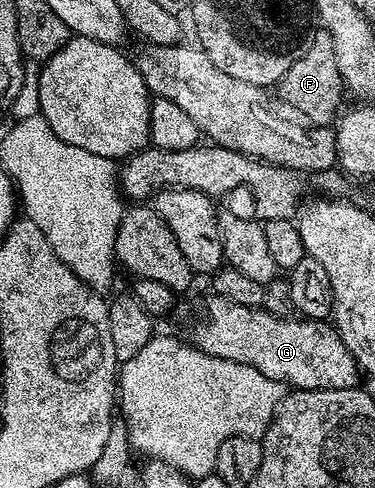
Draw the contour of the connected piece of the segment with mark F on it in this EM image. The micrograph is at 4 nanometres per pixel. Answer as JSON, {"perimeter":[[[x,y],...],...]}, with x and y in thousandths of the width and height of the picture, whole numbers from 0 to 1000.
{"perimeter":[[[861,57],[835,68],[821,90],[821,105],[803,121],[784,123],[773,139],[763,139],[763,156],[731,176],[757,209],[771,209],[813,252],[837,258],[883,260],[909,232],[907,207],[923,201],[923,178],[912,164],[912,148],[901,148],[901,115],[891,115],[891,82]]]}

